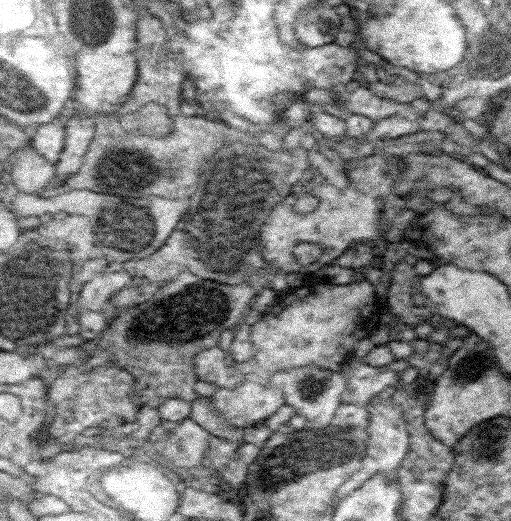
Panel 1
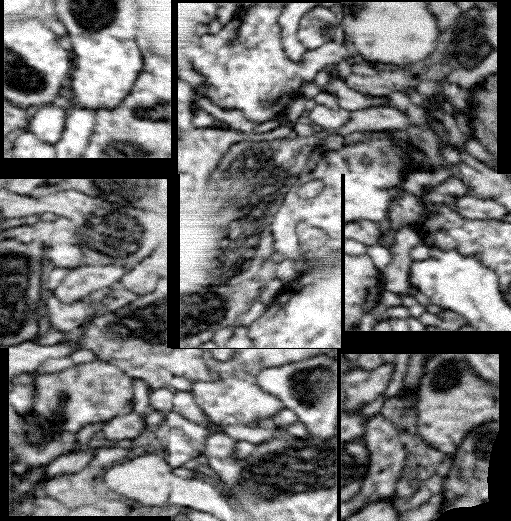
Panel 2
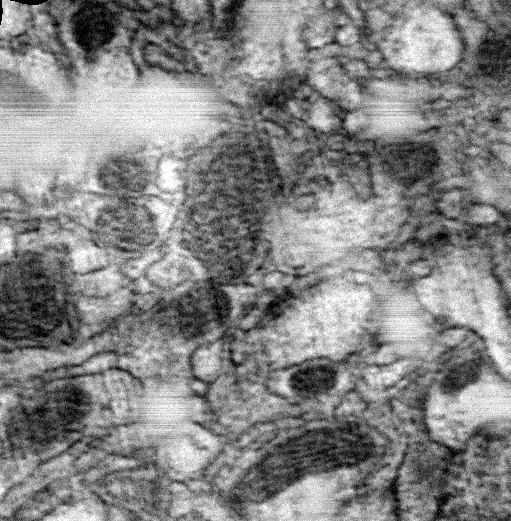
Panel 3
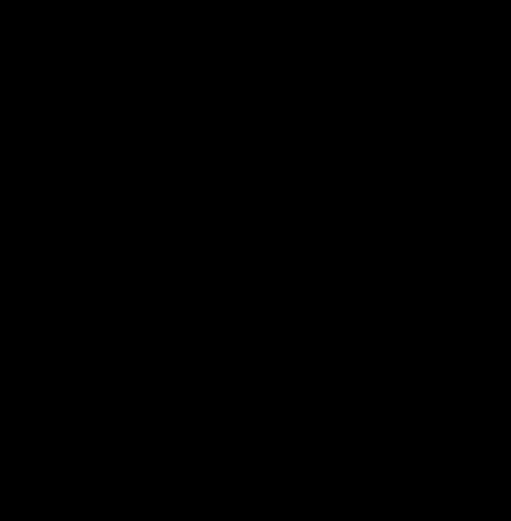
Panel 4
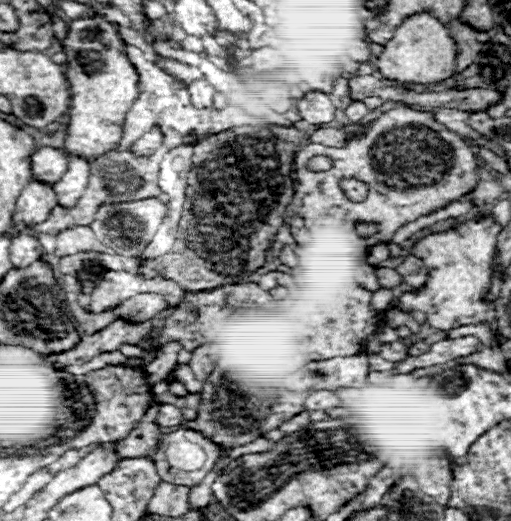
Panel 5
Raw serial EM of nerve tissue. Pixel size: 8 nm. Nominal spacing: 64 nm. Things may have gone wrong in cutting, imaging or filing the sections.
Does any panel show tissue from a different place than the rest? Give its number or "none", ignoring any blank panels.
none

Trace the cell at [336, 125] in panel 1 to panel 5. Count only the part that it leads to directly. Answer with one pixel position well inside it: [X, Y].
[317, 107]

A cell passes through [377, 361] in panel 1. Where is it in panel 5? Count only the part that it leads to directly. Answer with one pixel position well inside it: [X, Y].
[396, 352]

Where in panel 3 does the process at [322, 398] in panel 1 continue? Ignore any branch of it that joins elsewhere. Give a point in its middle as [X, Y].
[320, 384]

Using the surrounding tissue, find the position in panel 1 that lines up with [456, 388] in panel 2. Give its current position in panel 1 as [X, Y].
[473, 384]

